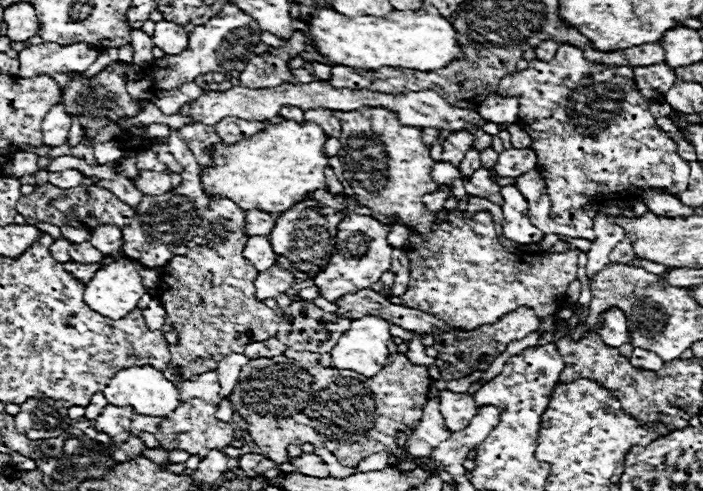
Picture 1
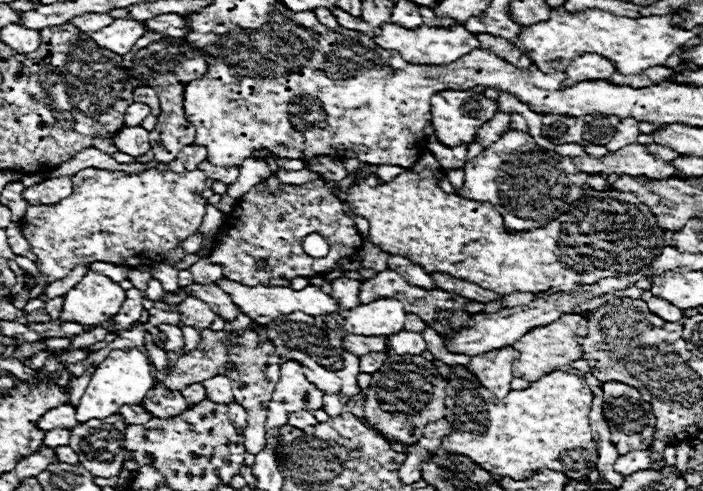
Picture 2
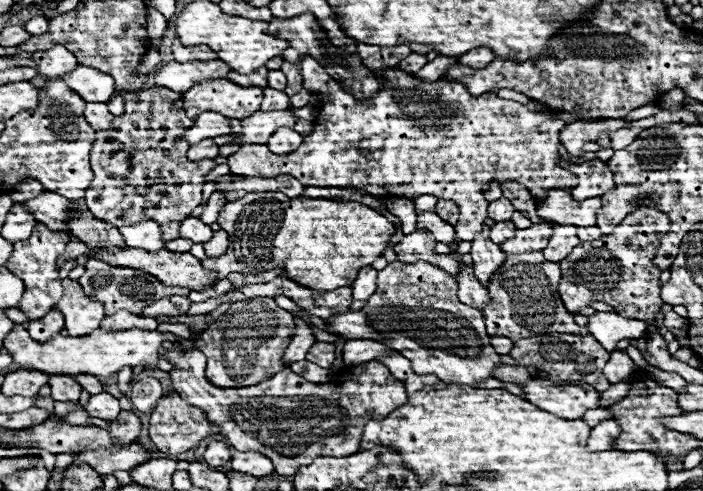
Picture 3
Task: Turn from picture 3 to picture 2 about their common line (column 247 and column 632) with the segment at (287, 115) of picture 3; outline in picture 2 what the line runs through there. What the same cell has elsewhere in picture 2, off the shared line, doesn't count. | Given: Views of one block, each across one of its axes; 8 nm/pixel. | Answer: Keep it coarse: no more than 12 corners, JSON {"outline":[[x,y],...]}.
{"outline":[[634,118],[620,120],[616,134],[606,144],[610,152],[634,144],[638,122]]}

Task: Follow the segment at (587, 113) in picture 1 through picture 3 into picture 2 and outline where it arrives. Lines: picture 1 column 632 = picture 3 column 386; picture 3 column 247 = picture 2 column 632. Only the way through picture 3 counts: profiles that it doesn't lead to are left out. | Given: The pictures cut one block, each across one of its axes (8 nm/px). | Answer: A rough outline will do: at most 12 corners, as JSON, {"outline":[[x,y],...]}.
{"outline":[[624,146],[602,158],[572,158],[590,174],[670,178],[676,170]]}

